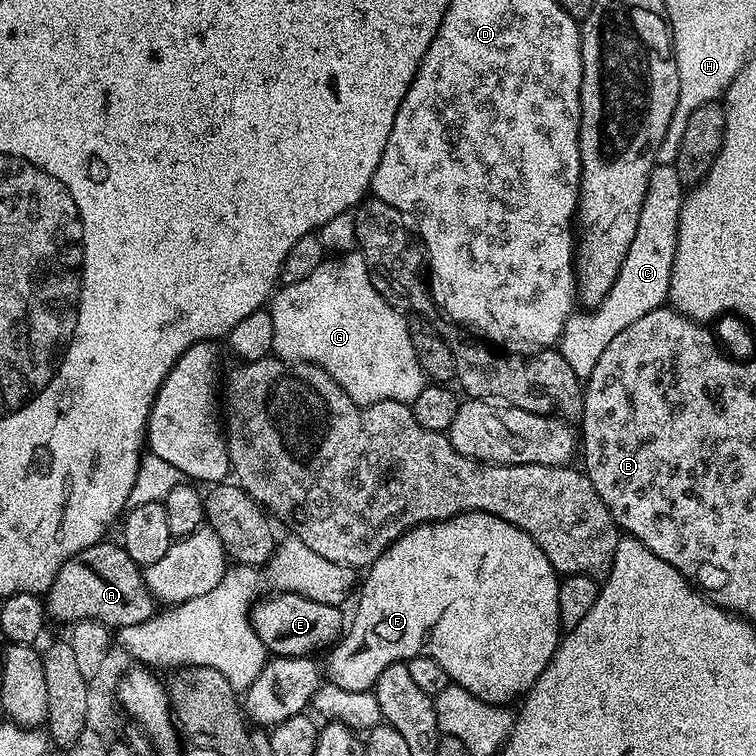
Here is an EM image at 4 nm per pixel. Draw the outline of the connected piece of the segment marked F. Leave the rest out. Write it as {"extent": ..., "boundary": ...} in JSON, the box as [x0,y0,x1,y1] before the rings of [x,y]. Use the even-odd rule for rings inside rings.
{"extent":[323,511,562,705],"boundary":[[[467,511],[452,516],[449,520],[435,520],[432,524],[420,524],[408,532],[403,532],[373,564],[368,565],[363,573],[358,595],[355,597],[355,600],[357,599],[356,613],[350,616],[350,627],[343,633],[342,639],[331,645],[330,651],[327,653],[327,655],[329,654],[328,658],[323,660],[323,675],[326,677],[327,683],[342,686],[342,690],[368,694],[375,689],[378,674],[382,674],[382,670],[386,670],[386,666],[406,662],[418,655],[429,656],[434,658],[434,662],[438,662],[438,666],[442,666],[442,670],[446,670],[451,683],[461,684],[467,692],[474,694],[474,698],[487,704],[511,705],[513,703],[511,700],[519,701],[534,686],[534,682],[538,682],[542,670],[546,670],[550,658],[556,653],[556,648],[560,644],[562,635],[558,618],[558,586],[560,582],[561,577],[550,566],[546,554],[542,554],[538,542],[534,542],[534,538],[530,538],[528,532],[516,531],[515,526],[494,514]]]}

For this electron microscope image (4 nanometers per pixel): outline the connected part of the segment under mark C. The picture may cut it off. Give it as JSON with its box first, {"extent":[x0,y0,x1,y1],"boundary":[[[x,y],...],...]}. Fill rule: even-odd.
{"extent":[558,164,686,378],"boundary":[[[656,164],[652,168],[638,218],[637,233],[630,241],[630,250],[626,250],[622,270],[618,278],[614,278],[610,294],[602,298],[600,307],[588,311],[580,310],[569,316],[564,333],[560,335],[558,351],[562,358],[566,358],[566,363],[570,365],[570,370],[574,370],[574,374],[581,378],[588,377],[598,363],[598,358],[602,358],[602,350],[606,350],[610,341],[622,334],[622,330],[626,330],[630,322],[638,322],[642,314],[650,314],[650,310],[665,307],[674,254],[678,246],[678,218],[681,216],[685,195],[686,188],[675,165]]]}

